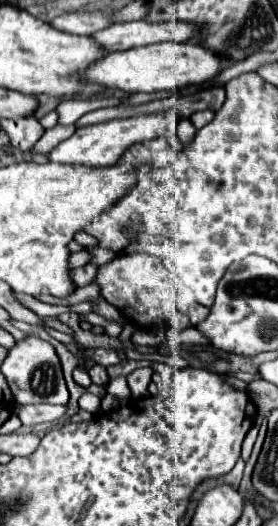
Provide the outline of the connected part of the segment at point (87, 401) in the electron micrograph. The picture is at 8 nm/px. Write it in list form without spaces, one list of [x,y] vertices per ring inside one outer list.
[[[89,392],[84,393],[78,401],[79,407],[93,415],[101,411],[101,399]]]

